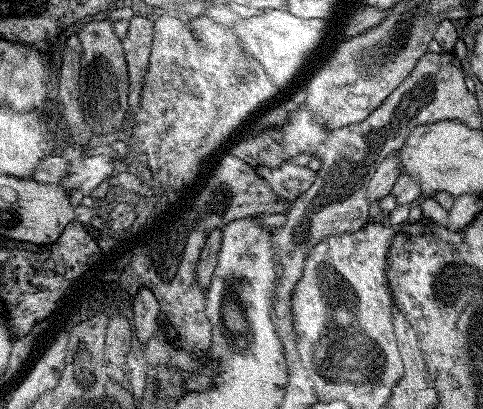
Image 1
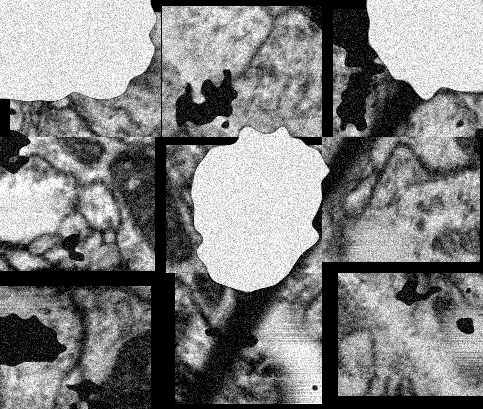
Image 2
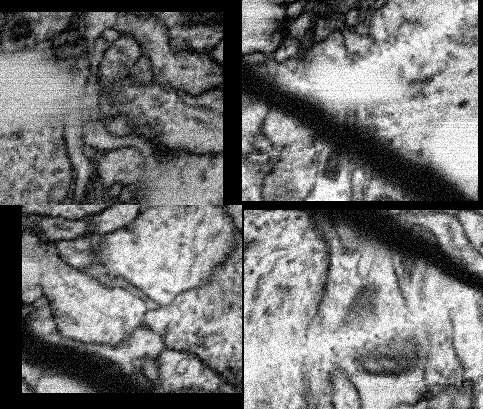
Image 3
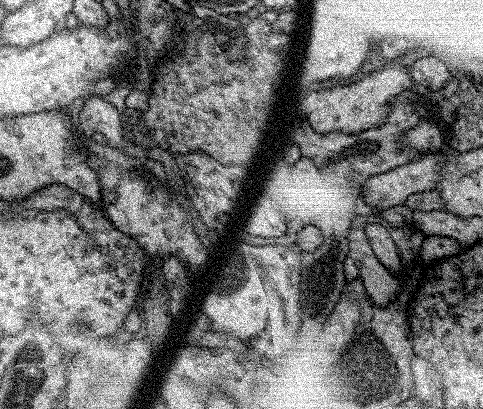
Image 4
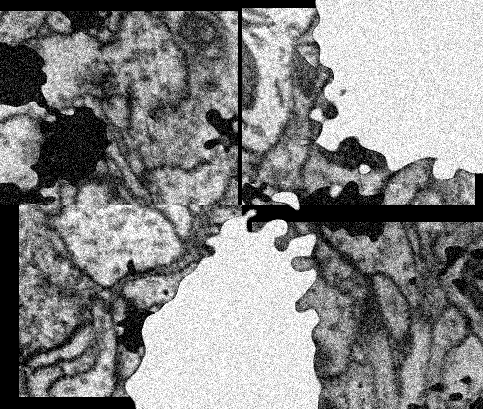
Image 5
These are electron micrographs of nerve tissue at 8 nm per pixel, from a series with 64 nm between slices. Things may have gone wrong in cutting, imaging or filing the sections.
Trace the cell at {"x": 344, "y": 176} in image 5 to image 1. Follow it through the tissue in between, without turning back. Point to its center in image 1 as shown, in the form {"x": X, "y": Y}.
{"x": 347, "y": 342}

